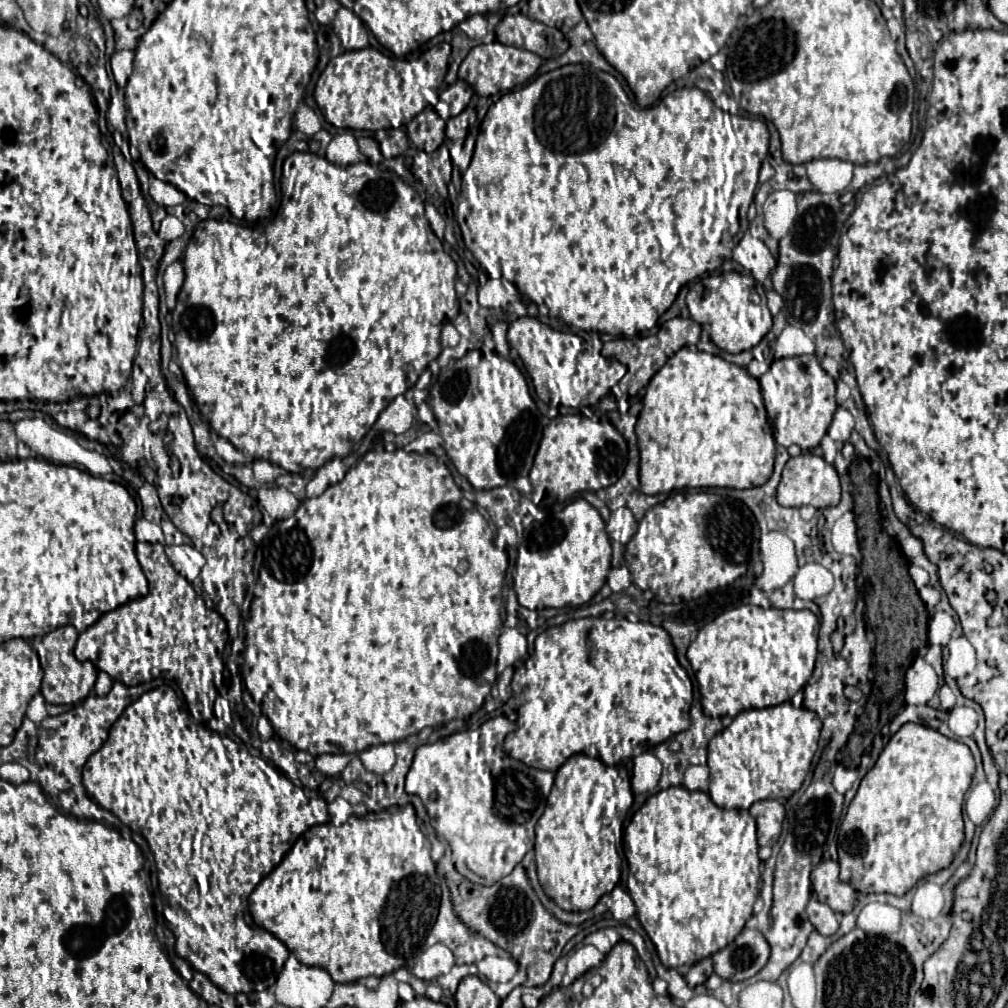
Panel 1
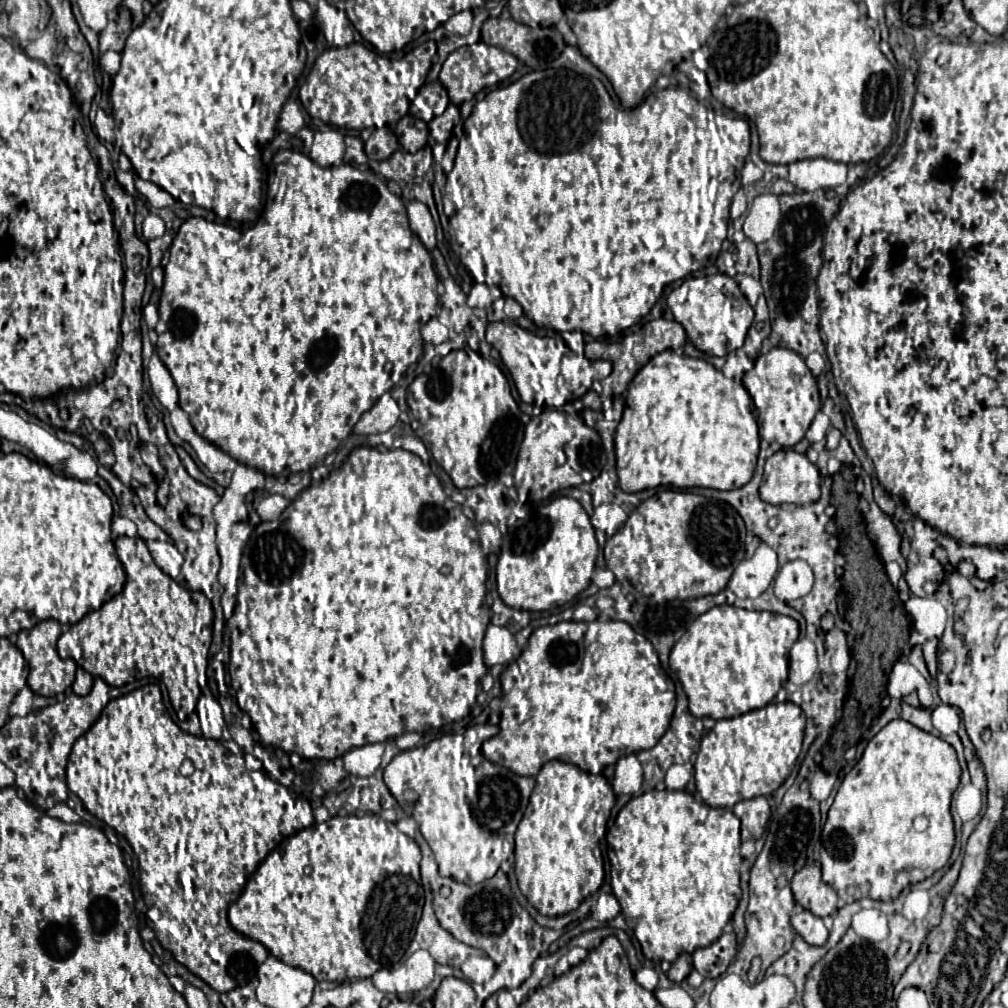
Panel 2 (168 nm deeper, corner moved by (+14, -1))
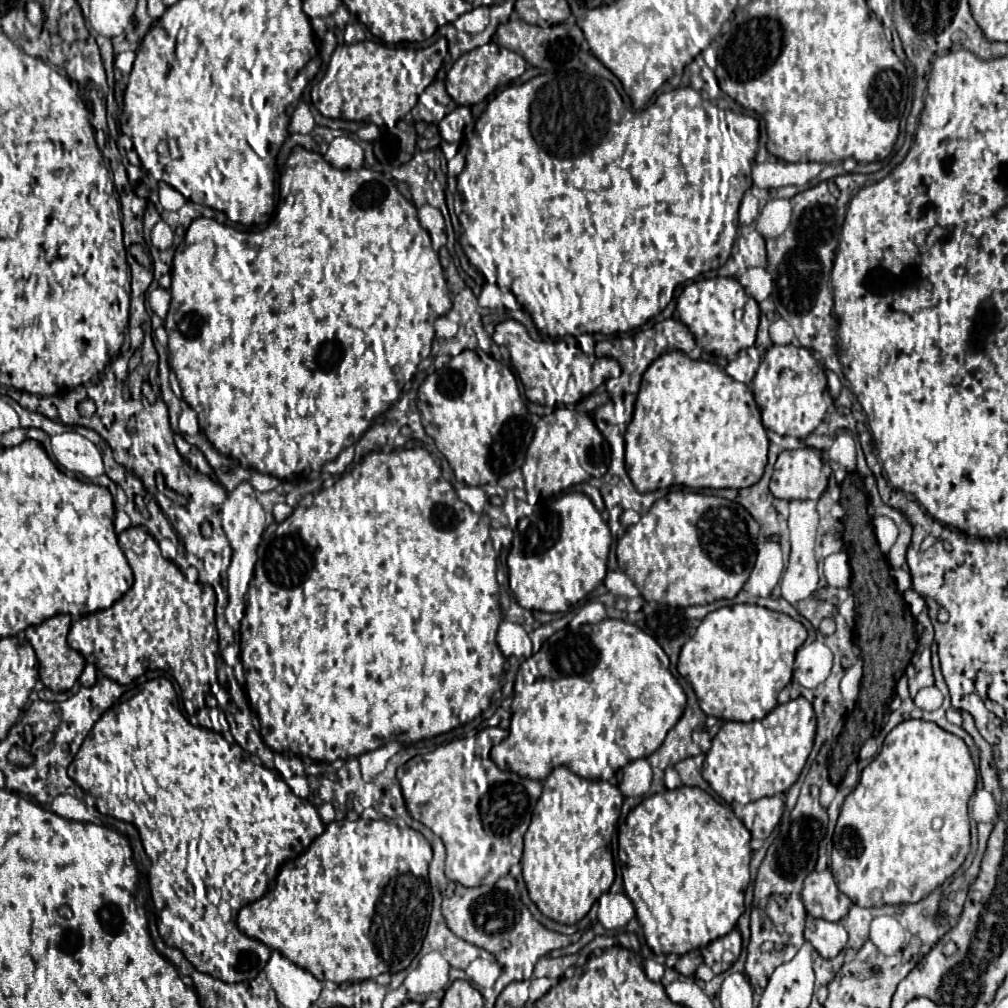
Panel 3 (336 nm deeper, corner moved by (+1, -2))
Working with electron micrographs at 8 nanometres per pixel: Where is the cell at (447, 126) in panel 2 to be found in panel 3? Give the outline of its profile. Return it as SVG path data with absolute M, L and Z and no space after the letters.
M456 107L454 111L450 111L450 115L446 115L446 119L438 123L442 139L450 143L461 142L466 123L471 123L473 120L470 107Z

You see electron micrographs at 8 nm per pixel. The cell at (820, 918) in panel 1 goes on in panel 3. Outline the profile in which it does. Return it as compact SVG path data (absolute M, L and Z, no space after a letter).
M824 919L808 921L808 925L804 929L804 937L806 937L806 941L812 943L812 947L824 959L834 959L848 941L848 933L842 927L842 923L830 923Z

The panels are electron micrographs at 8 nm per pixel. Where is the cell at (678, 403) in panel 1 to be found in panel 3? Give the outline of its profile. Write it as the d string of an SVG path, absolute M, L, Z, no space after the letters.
M666 351L646 369L646 373L642 377L640 391L638 391L638 399L636 399L636 405L634 405L634 417L632 417L628 429L625 431L624 440L626 471L630 475L634 487L640 493L666 489L670 485L684 485L684 487L690 487L690 489L704 489L704 487L710 487L710 489L724 489L724 487L728 487L728 489L744 489L744 487L750 487L750 485L758 483L758 479L764 473L766 455L768 455L768 437L766 437L766 429L762 425L760 409L754 403L752 391L744 383L738 383L732 377L728 377L726 371L720 369L718 365L706 363L706 361L694 361L682 351Z

